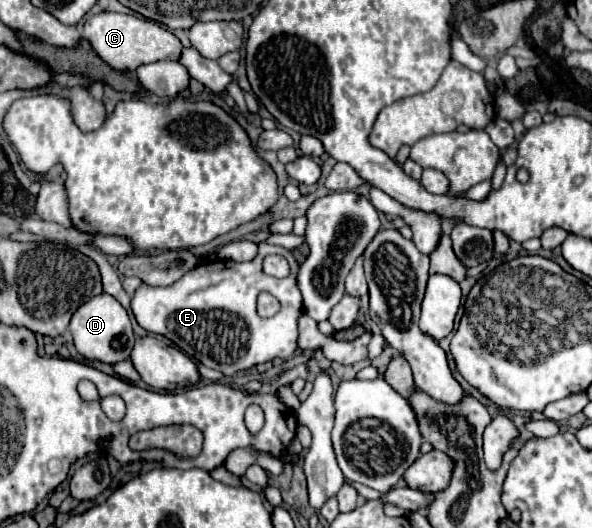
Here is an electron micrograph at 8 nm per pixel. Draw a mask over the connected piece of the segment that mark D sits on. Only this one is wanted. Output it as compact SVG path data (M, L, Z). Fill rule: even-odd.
M105 292L99 296L93 296L91 300L87 300L87 304L81 304L75 310L75 316L69 322L69 330L73 336L75 348L83 358L99 360L99 362L107 362L107 364L127 360L131 354L131 348L133 348L133 342L135 342L135 334L133 334L127 310L113 296L107 296ZM113 340L119 340L123 346L113 348Z

